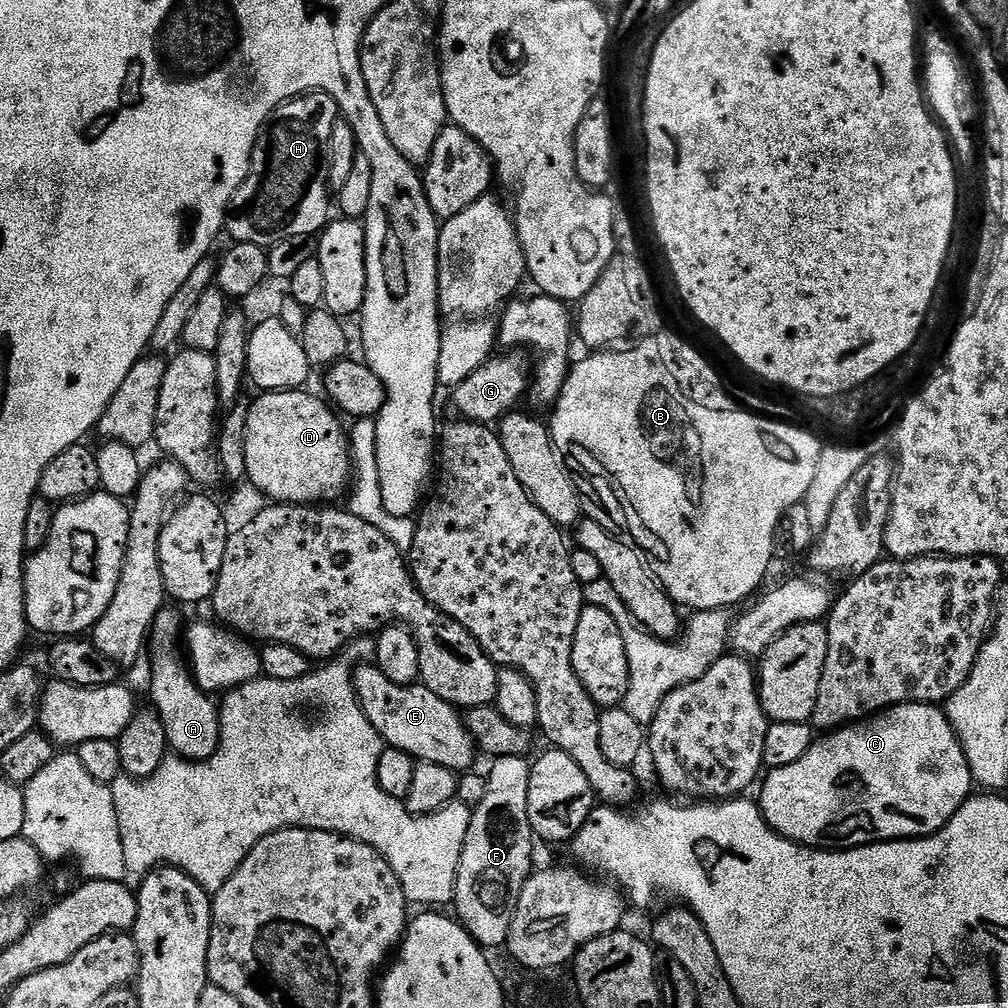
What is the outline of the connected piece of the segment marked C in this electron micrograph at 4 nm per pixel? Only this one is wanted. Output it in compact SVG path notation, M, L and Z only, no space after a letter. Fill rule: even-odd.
M894 704L876 713L875 716L857 720L855 724L846 724L843 728L829 731L821 736L824 736L821 740L820 737L813 739L810 750L806 750L806 754L802 754L798 762L790 762L790 766L771 769L767 773L768 777L767 775L763 777L764 785L762 785L763 780L759 785L761 788L758 803L764 821L779 836L784 836L795 844L804 844L808 848L817 850L843 850L863 848L865 844L882 844L890 840L915 840L922 836L932 836L938 830L942 830L942 826L946 826L946 822L950 822L950 818L954 818L956 811L968 801L969 796L973 795L974 781L970 774L970 766L966 762L966 754L950 726L943 707L934 704Z

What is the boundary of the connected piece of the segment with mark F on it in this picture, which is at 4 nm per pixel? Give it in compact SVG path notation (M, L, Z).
M498 756L491 761L492 769L487 769L486 795L482 802L472 809L470 830L466 830L466 842L462 846L462 858L458 862L456 875L455 915L464 929L485 950L503 949L508 942L512 915L518 906L522 886L534 871L532 865L532 844L534 837L528 813L528 791L530 790L531 763L522 756Z

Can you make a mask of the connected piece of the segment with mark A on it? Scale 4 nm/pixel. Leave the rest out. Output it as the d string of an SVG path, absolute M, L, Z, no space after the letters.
M165 608L160 611L152 624L150 633L150 652L152 648L152 680L150 682L150 698L151 705L159 714L159 720L165 727L167 742L169 749L185 760L208 760L217 750L220 741L220 713L217 703L204 693L196 684L191 674L191 669L187 666L181 656L178 654L178 638L182 636L182 628L180 632L180 620L171 611Z

